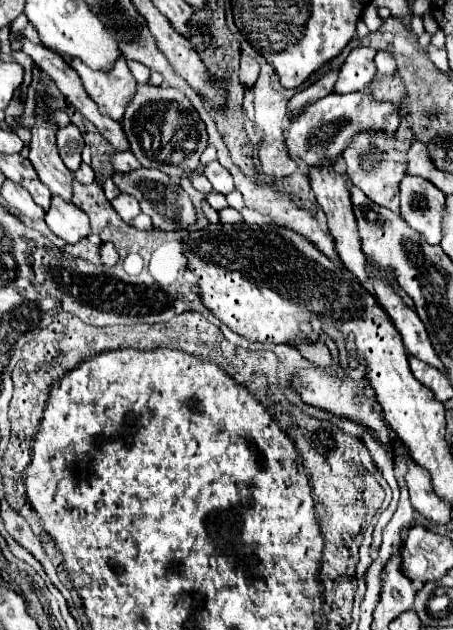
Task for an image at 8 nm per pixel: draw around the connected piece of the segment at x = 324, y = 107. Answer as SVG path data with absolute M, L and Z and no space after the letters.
M368 90L350 94L328 94L292 120L286 138L286 148L290 158L298 158L306 166L322 166L326 162L336 162L358 136L358 132L382 132L386 138L394 138L398 128L398 106L394 106L388 100L378 102L372 94L368 94Z

